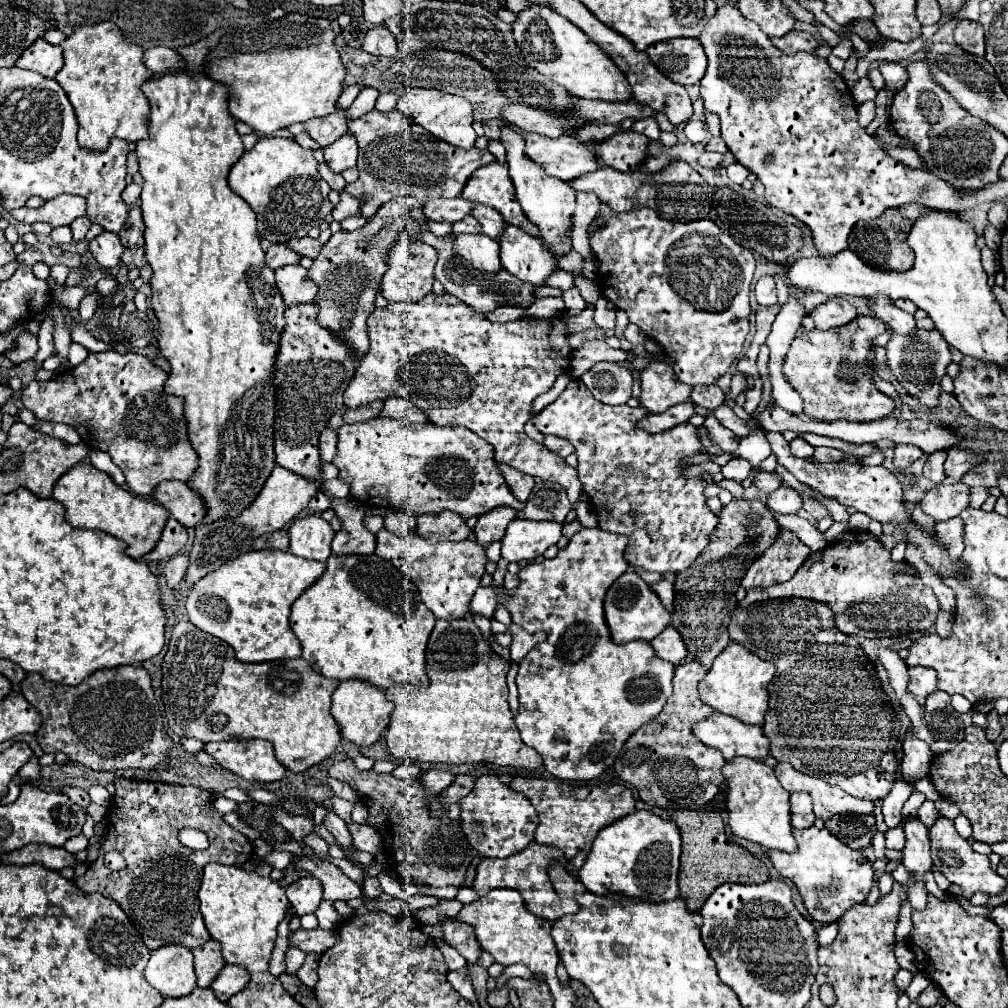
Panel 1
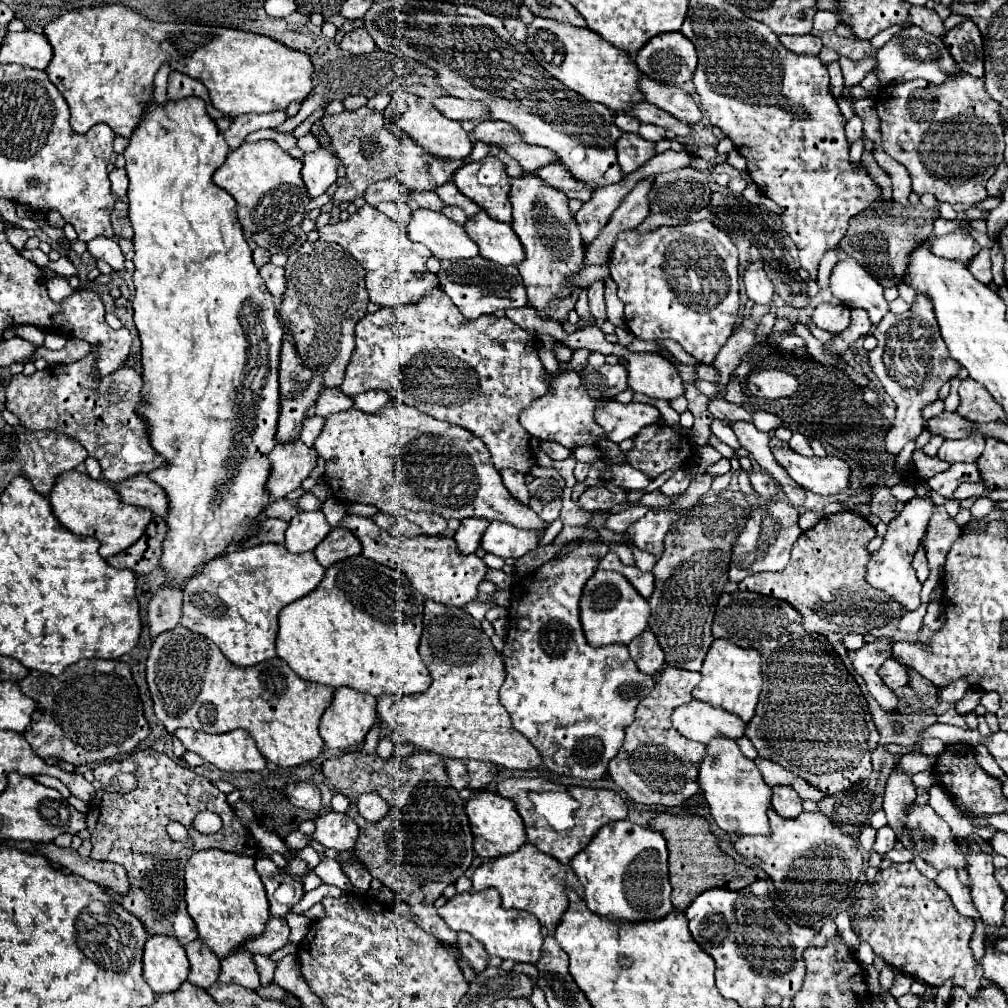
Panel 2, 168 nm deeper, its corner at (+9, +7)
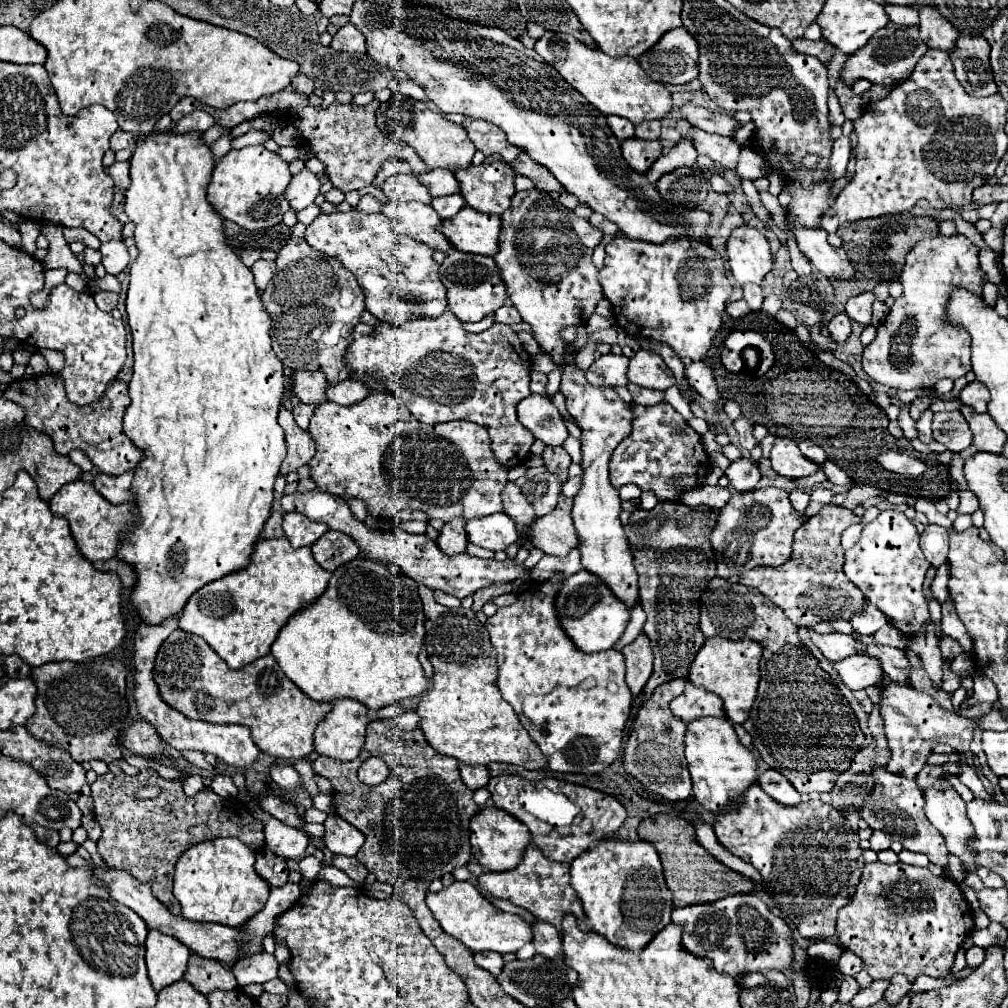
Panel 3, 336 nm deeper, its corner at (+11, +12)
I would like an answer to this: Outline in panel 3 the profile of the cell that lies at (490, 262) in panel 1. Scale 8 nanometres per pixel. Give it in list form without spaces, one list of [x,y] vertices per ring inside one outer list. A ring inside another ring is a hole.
[[[389,201],[387,205],[383,205],[381,213],[391,219],[391,225],[399,235],[413,237],[431,247],[433,251],[441,251],[445,255],[455,251],[445,235],[437,231],[437,227],[441,225],[441,217],[437,215],[437,211],[433,211],[431,205],[419,201]]]

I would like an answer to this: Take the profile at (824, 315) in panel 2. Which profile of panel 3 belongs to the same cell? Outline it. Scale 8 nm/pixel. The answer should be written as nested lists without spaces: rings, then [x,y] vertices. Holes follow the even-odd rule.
[[[837,313],[837,315],[829,321],[827,329],[829,329],[833,341],[847,341],[849,335],[851,335],[851,321],[849,321],[847,313]]]

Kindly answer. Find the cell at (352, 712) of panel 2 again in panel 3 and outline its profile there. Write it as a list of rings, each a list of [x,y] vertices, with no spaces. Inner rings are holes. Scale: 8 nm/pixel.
[[[335,699],[333,709],[315,729],[315,751],[339,761],[351,761],[359,755],[369,709],[355,699]]]

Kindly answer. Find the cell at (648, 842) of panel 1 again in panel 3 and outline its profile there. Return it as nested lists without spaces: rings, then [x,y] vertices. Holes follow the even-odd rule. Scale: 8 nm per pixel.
[[[603,839],[597,847],[581,853],[577,859],[571,861],[571,885],[577,891],[577,895],[581,897],[583,911],[585,911],[593,931],[601,933],[613,945],[629,947],[633,951],[643,949],[657,931],[661,931],[667,923],[671,923],[671,911],[673,911],[671,891],[665,885],[659,853],[649,841]]]

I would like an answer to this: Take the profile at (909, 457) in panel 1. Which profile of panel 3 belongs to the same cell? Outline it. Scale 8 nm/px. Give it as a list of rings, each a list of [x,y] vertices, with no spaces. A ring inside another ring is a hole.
[[[935,235],[929,239],[921,239],[907,255],[907,263],[901,273],[903,295],[895,299],[885,323],[877,327],[875,339],[863,349],[863,371],[883,387],[907,389],[907,391],[923,391],[933,389],[935,383],[943,377],[959,379],[967,371],[971,371],[971,339],[967,331],[961,327],[953,327],[945,319],[945,303],[953,285],[967,287],[969,291],[981,293],[981,281],[985,273],[979,267],[979,249],[965,235]]]

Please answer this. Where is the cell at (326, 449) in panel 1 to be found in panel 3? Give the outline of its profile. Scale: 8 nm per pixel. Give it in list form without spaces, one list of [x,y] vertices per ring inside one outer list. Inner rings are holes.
[[[297,403],[297,405],[295,405],[293,415],[295,415],[295,421],[297,421],[297,425],[299,425],[301,429],[307,429],[313,409],[315,409],[315,405],[307,405],[307,403]]]

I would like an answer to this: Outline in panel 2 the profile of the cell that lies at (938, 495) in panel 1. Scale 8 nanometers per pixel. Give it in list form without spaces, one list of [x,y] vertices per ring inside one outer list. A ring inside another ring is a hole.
[[[913,498],[911,502],[907,502],[899,514],[887,524],[887,532],[883,536],[883,544],[879,548],[879,552],[871,554],[871,560],[867,562],[867,570],[865,570],[865,580],[877,588],[883,590],[889,598],[893,598],[895,602],[901,604],[903,610],[911,612],[917,610],[921,606],[921,582],[915,576],[915,570],[911,566],[913,556],[925,536],[925,528],[929,522],[933,510],[933,502],[929,498]]]

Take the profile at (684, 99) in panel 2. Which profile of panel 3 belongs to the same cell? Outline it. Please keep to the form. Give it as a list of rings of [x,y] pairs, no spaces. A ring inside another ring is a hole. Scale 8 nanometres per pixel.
[[[693,101],[691,103],[683,103],[679,107],[681,115],[693,125],[693,127],[699,127],[707,133],[717,133],[717,135],[727,135],[731,137],[733,135],[733,129],[739,125],[731,115],[725,115],[725,113],[713,113],[701,105],[695,105]]]

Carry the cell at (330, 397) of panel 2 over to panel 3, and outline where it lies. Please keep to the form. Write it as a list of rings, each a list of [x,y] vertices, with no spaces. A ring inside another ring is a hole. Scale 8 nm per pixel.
[[[295,371],[291,373],[291,381],[293,381],[293,393],[299,397],[299,401],[303,403],[313,403],[319,405],[321,401],[329,401],[325,395],[325,387],[327,387],[327,379],[321,373],[309,373],[309,371]]]

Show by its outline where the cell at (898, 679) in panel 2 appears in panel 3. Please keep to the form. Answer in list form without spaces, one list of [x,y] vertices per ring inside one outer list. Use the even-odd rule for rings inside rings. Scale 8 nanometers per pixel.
[[[853,655],[845,661],[833,663],[833,667],[839,671],[843,683],[853,691],[877,685],[885,677],[885,673],[881,671],[881,663],[877,663],[877,659],[869,655]]]

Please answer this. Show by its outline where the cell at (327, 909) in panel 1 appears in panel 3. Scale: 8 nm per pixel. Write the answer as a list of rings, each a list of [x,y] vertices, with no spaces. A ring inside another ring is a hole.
[[[305,857],[305,859],[299,861],[299,871],[301,871],[301,875],[303,875],[305,881],[313,881],[317,877],[317,873],[319,873],[321,867],[323,865],[315,857]]]

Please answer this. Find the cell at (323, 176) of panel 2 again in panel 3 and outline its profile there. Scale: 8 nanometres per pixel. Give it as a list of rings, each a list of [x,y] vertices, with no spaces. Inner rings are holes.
[[[303,167],[303,171],[293,175],[293,179],[285,191],[285,197],[289,199],[291,209],[301,211],[315,201],[315,197],[319,195],[319,189],[321,189],[319,177],[313,171],[309,171],[307,167]]]

